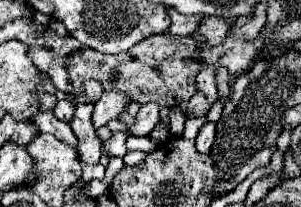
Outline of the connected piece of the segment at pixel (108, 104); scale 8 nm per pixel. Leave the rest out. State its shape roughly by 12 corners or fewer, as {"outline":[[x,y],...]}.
{"outline":[[104,91],[92,113],[94,129],[126,109],[126,93]]}

